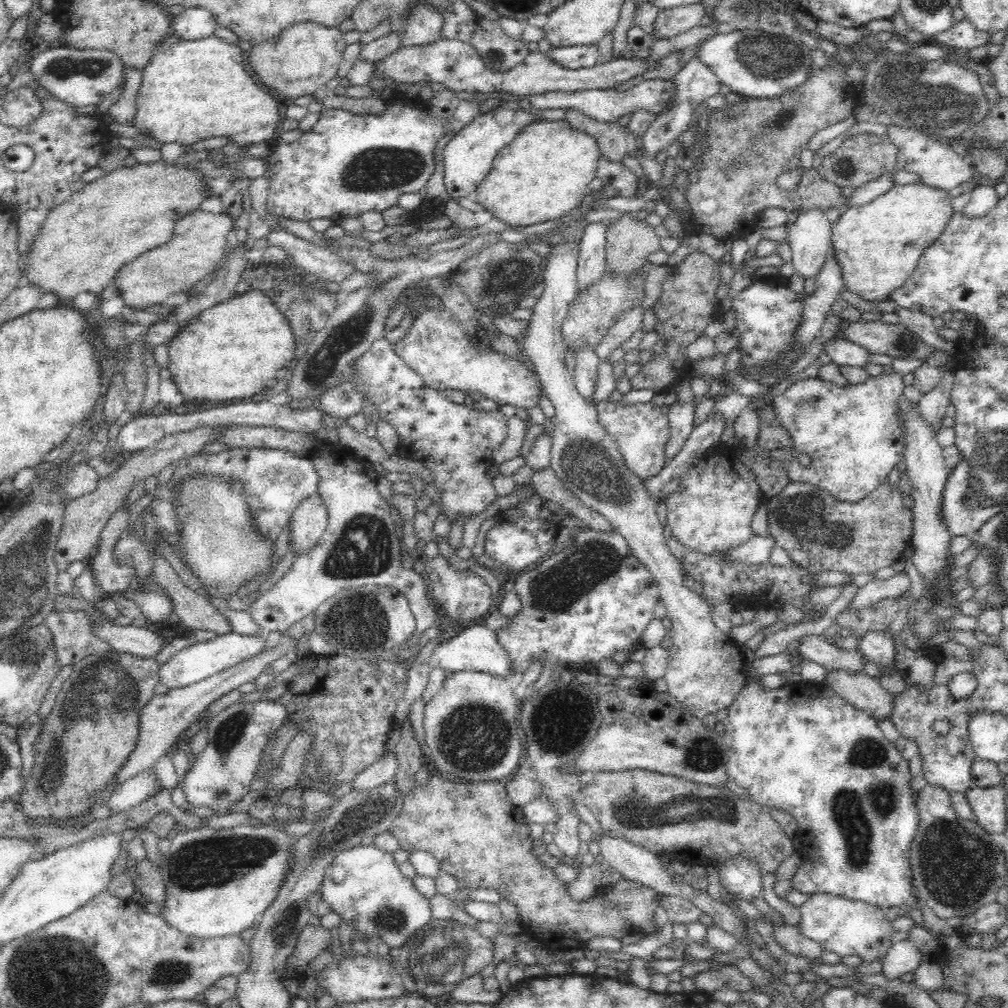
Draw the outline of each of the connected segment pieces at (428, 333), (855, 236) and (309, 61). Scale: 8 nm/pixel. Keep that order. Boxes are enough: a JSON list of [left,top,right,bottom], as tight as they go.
[[392,307,539,409],[831,182,954,301],[248,22,346,99]]

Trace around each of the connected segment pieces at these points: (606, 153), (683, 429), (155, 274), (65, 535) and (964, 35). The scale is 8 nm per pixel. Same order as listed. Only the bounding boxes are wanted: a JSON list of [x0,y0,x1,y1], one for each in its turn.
[[564,108,630,162],[664,398,698,462],[114,209,232,310],[54,426,224,572],[927,19,990,51]]

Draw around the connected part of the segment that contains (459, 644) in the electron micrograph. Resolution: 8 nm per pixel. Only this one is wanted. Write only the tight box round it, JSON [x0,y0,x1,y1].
[428,623,512,676]

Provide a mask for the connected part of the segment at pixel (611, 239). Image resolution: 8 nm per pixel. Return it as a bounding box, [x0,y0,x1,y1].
[605,212,660,274]

